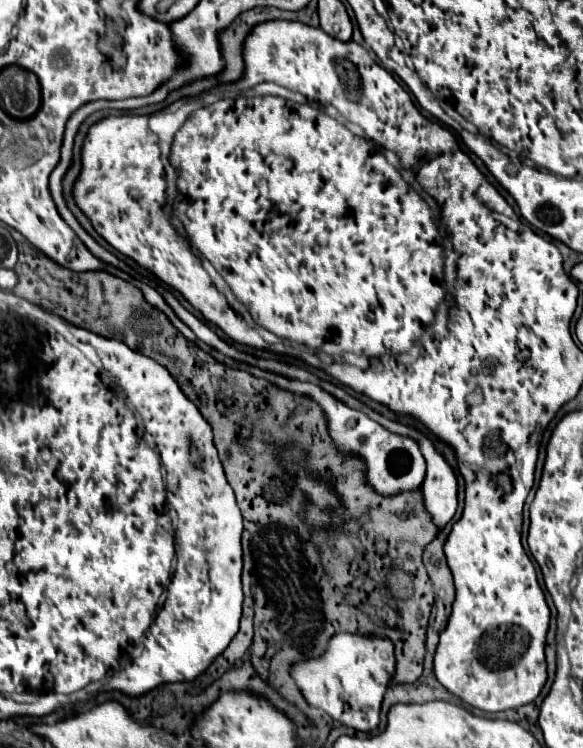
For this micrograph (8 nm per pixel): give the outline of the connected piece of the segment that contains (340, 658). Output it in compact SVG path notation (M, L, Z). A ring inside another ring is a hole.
M340 634L328 642L328 652L324 652L320 660L294 664L292 678L296 680L300 692L304 692L308 704L324 710L346 726L370 732L380 722L380 704L392 678L394 662L394 648L390 640L380 640L380 636L362 638ZM344 704L348 704L350 714L344 714Z

